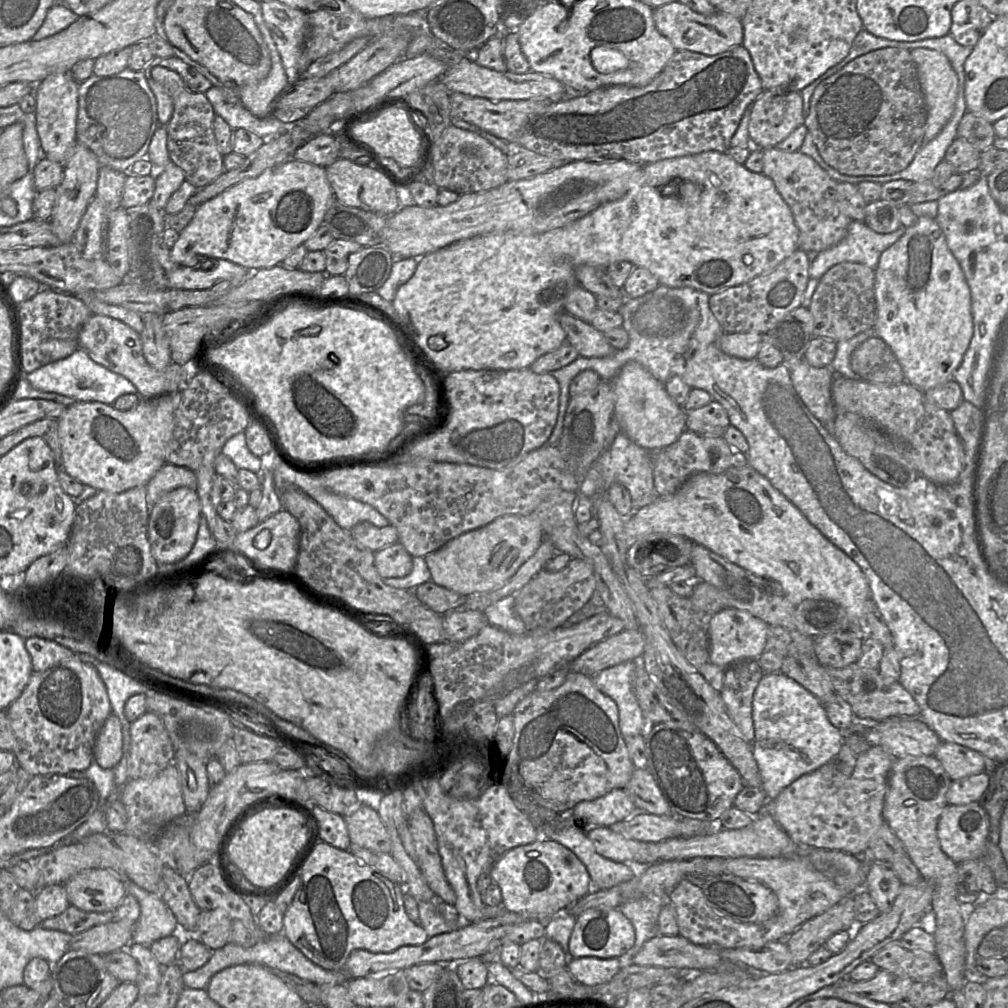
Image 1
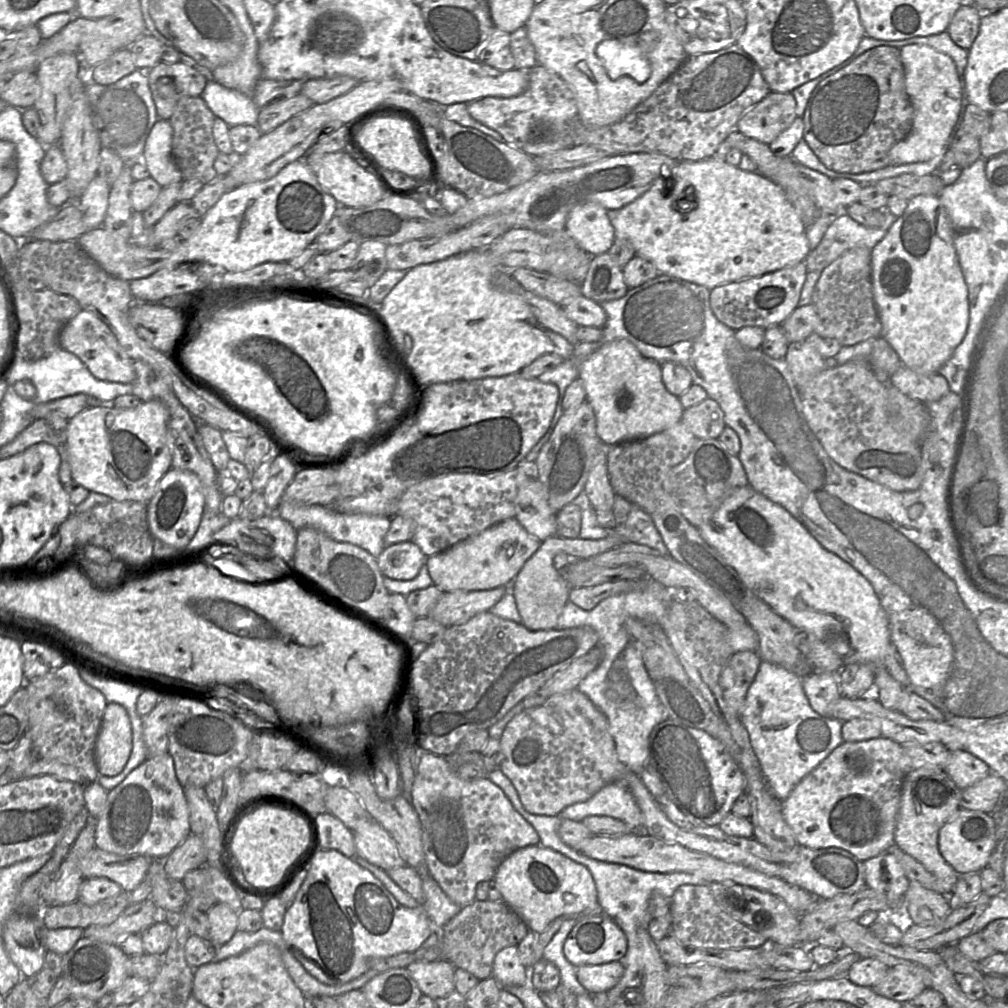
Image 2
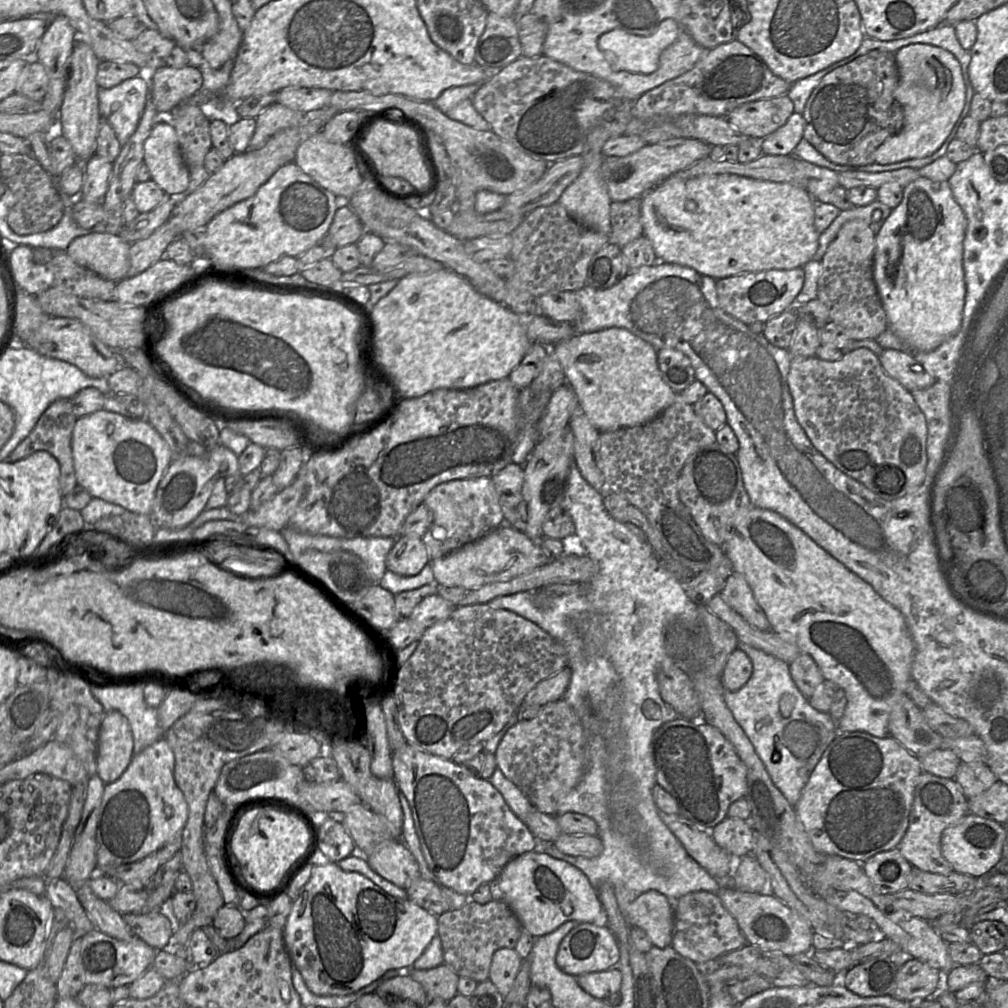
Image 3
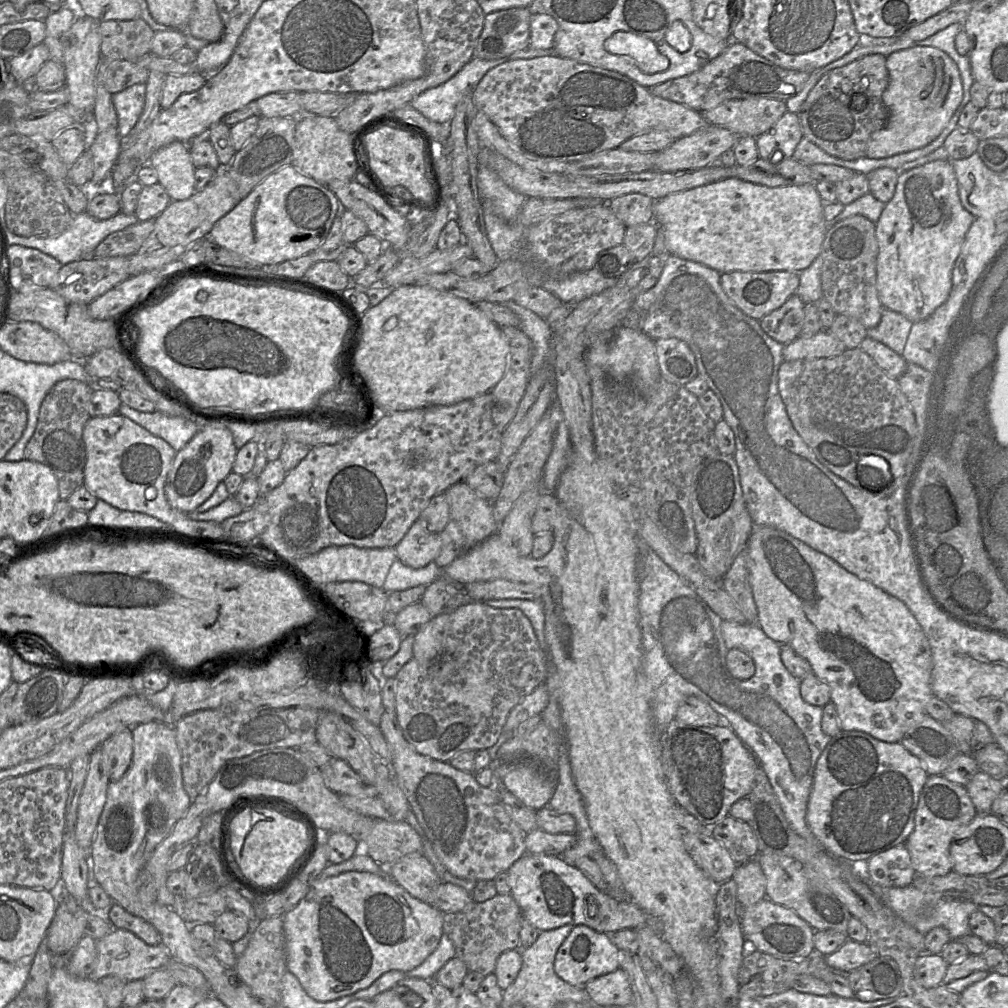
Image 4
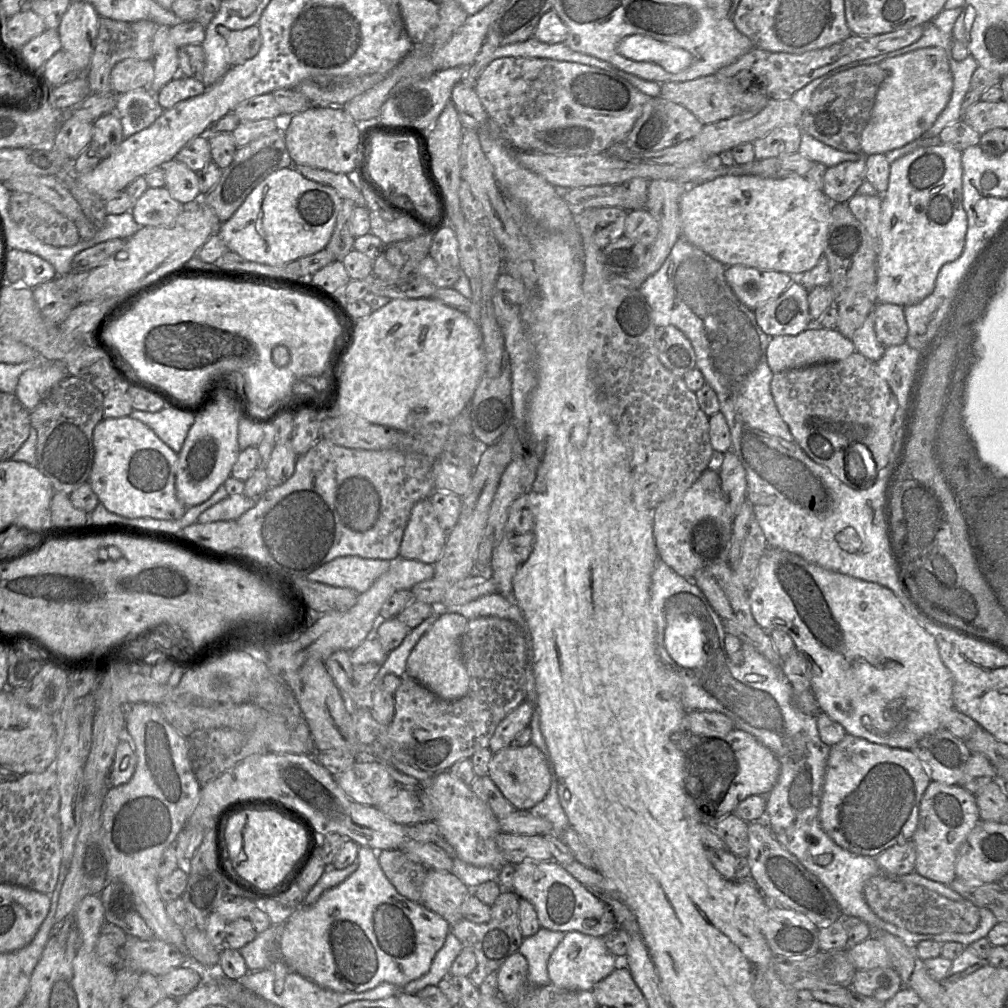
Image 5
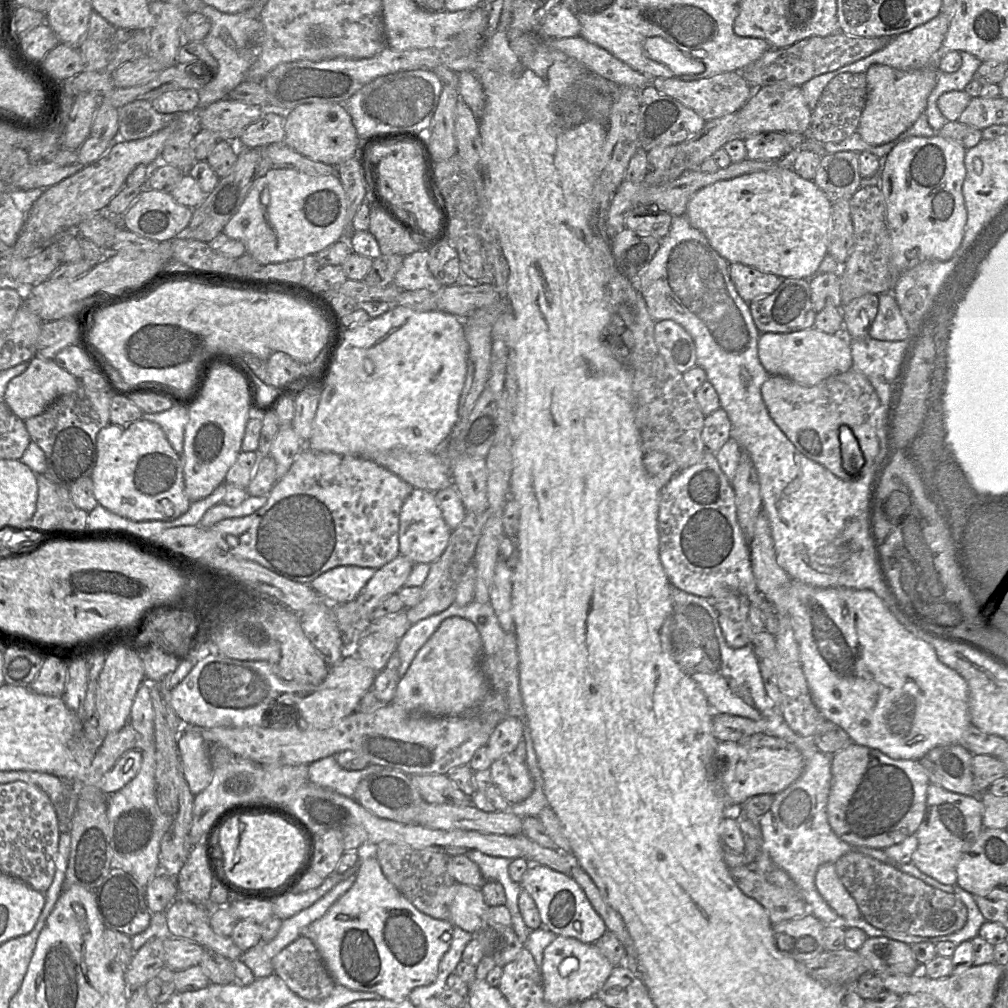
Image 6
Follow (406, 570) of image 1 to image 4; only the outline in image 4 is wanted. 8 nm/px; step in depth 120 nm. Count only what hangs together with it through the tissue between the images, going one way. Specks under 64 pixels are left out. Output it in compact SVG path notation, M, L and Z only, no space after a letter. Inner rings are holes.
M419 518L395 547L396 558L411 568L419 569L434 562L440 548L440 533L431 533Z

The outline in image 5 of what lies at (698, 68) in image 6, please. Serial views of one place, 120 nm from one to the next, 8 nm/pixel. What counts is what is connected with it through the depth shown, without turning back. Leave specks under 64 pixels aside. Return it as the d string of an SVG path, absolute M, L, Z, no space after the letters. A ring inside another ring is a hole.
M645 35L624 38L619 45L619 51L632 60L657 63L673 74L687 69L693 62L693 56L687 50Z

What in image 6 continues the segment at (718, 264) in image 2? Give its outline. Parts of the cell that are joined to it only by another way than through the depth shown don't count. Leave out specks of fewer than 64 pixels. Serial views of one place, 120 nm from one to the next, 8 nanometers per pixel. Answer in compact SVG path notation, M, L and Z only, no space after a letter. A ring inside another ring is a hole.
M772 167L766 171L744 174L727 180L719 180L701 188L690 198L685 215L694 227L704 234L714 250L729 264L744 264L764 273L772 273L780 278L811 279L816 275L820 264L828 253L831 209L832 203L813 181L800 177L791 167Z

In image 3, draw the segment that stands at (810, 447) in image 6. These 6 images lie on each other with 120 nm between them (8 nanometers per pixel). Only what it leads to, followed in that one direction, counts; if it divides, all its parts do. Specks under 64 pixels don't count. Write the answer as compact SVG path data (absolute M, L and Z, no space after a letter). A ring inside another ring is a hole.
M852 350L837 361L825 361L816 356L792 357L787 381L798 423L813 446L837 469L872 492L884 493L875 484L876 475L880 467L894 467L903 475L903 479L900 479L901 489L894 493L897 498L924 482L927 464L925 417L911 393L886 374L879 358L871 350Z

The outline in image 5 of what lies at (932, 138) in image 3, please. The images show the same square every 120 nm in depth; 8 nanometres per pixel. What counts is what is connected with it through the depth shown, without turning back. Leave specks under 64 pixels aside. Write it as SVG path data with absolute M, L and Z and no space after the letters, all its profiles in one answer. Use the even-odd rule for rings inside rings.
M941 47L920 48L879 63L885 72L868 123L861 134L862 155L885 154L921 137L947 106L953 76L947 53Z

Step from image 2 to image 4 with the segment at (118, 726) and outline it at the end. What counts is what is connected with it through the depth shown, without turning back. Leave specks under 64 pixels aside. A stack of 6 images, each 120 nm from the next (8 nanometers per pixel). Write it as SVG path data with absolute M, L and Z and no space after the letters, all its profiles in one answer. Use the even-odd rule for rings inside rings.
M124 729L100 746L107 758L110 782L119 781L130 768L133 755L133 736L130 729Z

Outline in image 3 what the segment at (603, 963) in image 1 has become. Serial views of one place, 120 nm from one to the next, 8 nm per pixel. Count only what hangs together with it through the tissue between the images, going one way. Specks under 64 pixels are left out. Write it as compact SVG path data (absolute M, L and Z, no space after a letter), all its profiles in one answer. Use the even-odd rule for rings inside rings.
M616 967L605 971L586 973L576 978L581 988L601 1000L607 1000L611 995L620 992L622 984L622 973Z

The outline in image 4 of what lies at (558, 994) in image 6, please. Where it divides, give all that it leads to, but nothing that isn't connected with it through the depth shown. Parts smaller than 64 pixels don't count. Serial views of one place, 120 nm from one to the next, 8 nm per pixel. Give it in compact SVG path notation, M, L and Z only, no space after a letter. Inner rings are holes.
M577 925L559 947L555 961L555 973L565 982L584 987L587 982L614 972L620 968L620 950L609 934L598 932L585 925Z

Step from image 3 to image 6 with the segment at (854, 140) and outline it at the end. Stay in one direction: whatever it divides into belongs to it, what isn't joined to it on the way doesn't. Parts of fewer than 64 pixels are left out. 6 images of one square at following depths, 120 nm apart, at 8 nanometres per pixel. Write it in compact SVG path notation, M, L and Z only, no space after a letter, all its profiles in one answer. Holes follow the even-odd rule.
M841 73L824 88L811 114L809 135L820 144L839 143L857 132L867 98L866 73Z

